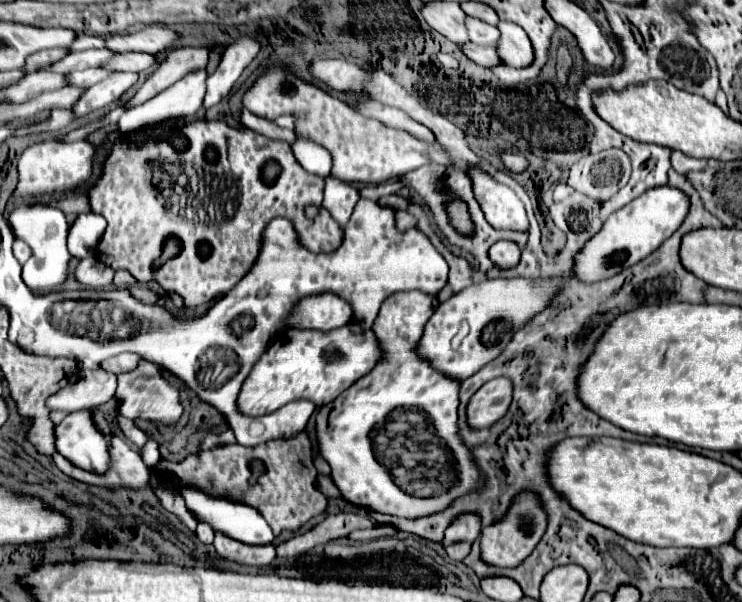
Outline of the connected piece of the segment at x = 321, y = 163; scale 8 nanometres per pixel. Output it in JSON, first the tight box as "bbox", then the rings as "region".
{"bbox":[292,136,332,178],"region":[[[298,136],[296,142],[292,144],[292,154],[298,160],[298,164],[310,172],[316,174],[320,178],[328,178],[330,176],[330,168],[332,168],[332,156],[328,150],[324,150],[320,144]]]}

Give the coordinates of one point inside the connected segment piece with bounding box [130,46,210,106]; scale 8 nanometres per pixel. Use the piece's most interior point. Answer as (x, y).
(177, 63)

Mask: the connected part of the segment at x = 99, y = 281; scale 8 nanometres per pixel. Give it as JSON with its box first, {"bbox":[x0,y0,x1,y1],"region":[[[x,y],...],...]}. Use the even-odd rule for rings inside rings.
{"bbox":[76,258,114,288],"region":[[[84,258],[78,262],[76,266],[76,280],[84,286],[92,286],[92,288],[106,288],[112,286],[112,278],[114,278],[114,270],[100,264],[94,258]]]}

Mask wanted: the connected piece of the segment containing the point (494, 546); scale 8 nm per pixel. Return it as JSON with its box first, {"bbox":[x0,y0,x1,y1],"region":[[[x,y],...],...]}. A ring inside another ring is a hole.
{"bbox":[480,494,546,568],"region":[[[520,494],[512,504],[512,512],[508,512],[508,516],[500,520],[500,524],[482,528],[480,558],[490,566],[516,568],[518,564],[522,564],[524,558],[532,554],[532,550],[536,548],[536,544],[544,534],[544,528],[546,528],[546,516],[544,516],[544,510],[540,508],[540,500],[536,500],[536,496],[532,494]]]}

